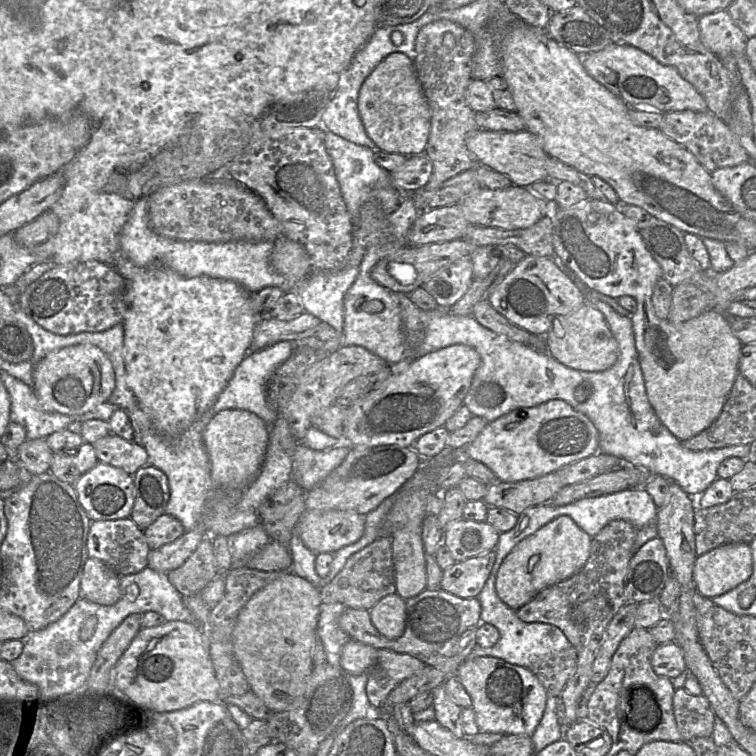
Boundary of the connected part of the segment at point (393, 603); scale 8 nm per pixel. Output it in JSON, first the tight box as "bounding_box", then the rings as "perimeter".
{"bounding_box":[370,593,406,639],"perimeter":[[[397,593],[380,599],[370,610],[374,627],[388,639],[396,639],[404,632],[406,602]]]}

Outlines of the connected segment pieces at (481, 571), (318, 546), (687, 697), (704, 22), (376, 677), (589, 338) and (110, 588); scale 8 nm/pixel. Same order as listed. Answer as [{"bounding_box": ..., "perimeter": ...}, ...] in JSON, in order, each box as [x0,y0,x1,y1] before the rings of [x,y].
[{"bounding_box":[440,550,494,598],"perimeter":[[[494,550],[455,562],[443,570],[440,589],[461,598],[477,598],[494,563]]]},{"bounding_box":[296,510,365,554],"perimeter":[[[309,510],[299,519],[296,530],[316,554],[335,553],[363,536],[365,517],[353,511]]]},{"bounding_box":[673,687,716,741],"perimeter":[[[684,687],[676,689],[673,710],[683,741],[712,736],[716,715],[704,695],[692,695]]]},{"bounding_box":[698,10,748,59],"perimeter":[[[718,10],[711,14],[698,17],[700,38],[704,45],[720,59],[732,54],[746,53],[748,38],[733,22],[727,10]]]},{"bounding_box":[366,649,425,709],"perimeter":[[[378,649],[378,658],[369,671],[366,693],[374,709],[383,707],[388,695],[403,680],[421,670],[425,664],[419,659],[389,649]]]},{"bounding_box":[545,302,619,372],"perimeter":[[[585,302],[577,310],[557,316],[545,335],[545,350],[563,365],[586,372],[601,372],[611,368],[619,357],[619,346],[604,315]]]},{"bounding_box":[80,558,121,604],"perimeter":[[[88,558],[80,581],[80,597],[96,604],[115,604],[121,595],[120,576],[97,558]]]}]

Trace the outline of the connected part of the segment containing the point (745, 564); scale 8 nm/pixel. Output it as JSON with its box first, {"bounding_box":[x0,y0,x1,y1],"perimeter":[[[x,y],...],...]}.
{"bounding_box":[693,543,753,599],"perimeter":[[[727,543],[697,556],[693,568],[695,590],[712,599],[746,581],[753,571],[749,543]]]}

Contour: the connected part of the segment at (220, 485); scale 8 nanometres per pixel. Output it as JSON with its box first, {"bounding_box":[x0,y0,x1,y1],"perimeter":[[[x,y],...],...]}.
{"bounding_box":[203,410,269,507],"perimeter":[[[223,410],[215,413],[205,426],[203,443],[209,455],[213,489],[207,507],[223,490],[244,490],[258,475],[268,448],[269,427],[246,410]]]}

